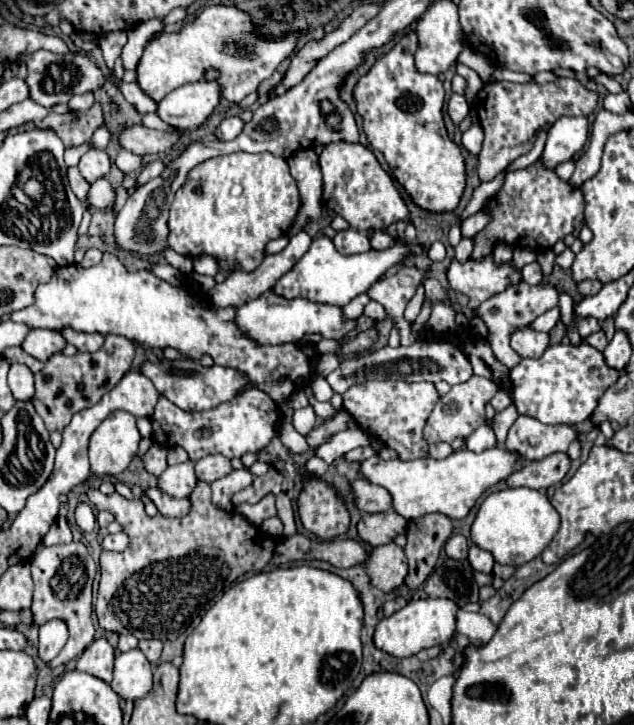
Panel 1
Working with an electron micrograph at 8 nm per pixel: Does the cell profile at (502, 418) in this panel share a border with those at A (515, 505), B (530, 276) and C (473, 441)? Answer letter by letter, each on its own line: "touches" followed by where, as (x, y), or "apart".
A: apart
B: apart
C: touches (494, 433)

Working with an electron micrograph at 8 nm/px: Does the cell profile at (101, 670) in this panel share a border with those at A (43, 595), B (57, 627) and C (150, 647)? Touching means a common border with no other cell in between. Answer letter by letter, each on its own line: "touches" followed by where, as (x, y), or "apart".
A: touches (84, 648)
B: apart
C: apart

